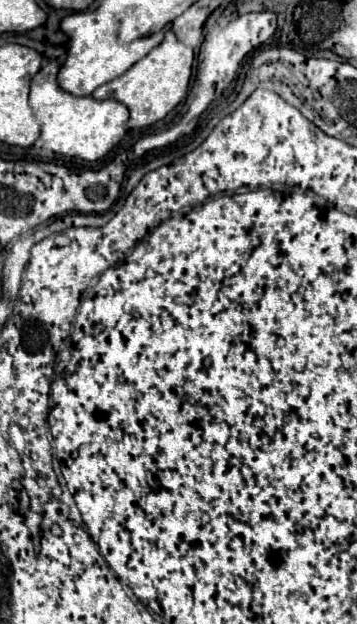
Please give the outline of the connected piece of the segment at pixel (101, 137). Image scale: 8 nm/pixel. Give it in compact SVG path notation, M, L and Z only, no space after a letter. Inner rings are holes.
M51 60L47 62L33 78L31 82L31 94L29 94L29 106L33 108L37 120L41 122L41 136L39 140L35 142L37 148L49 148L57 154L63 154L63 156L77 156L77 158L83 158L83 160L99 160L103 158L115 144L119 144L127 132L125 124L129 120L129 110L125 108L125 104L117 102L117 100L97 100L93 96L73 96L65 90L59 88L57 84L57 72L59 72L61 64L57 60Z

